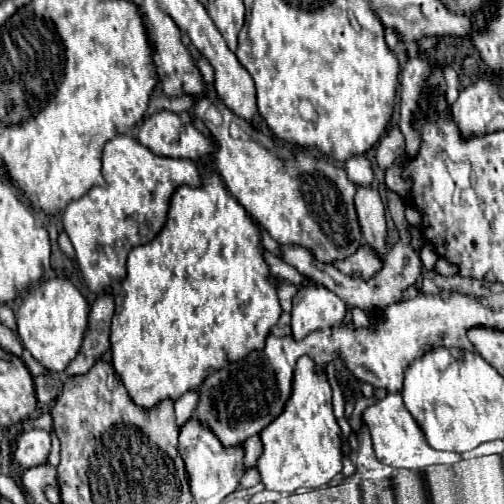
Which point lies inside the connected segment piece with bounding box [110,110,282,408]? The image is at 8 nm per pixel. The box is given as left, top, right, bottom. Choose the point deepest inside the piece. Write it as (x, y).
(199, 295)

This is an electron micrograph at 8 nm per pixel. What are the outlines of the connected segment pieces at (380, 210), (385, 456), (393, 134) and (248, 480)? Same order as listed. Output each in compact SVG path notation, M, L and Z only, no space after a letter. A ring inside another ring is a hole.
M358 186L356 188L356 212L358 212L358 222L362 228L362 236L366 244L378 252L384 254L386 248L386 218L384 218L384 204L374 188Z
M390 392L382 400L378 400L376 404L368 406L362 412L362 422L370 430L376 458L382 464L388 464L388 466L394 466L394 468L418 470L418 468L426 468L426 466L432 466L432 464L454 464L454 462L460 460L460 454L456 454L456 452L440 452L440 450L434 450L434 448L428 446L420 426L414 422L410 412L404 408L402 396L398 392L394 392L394 394Z
M394 126L378 144L376 160L378 166L392 166L398 156L404 154L404 136L398 126Z
M250 468L250 470L242 476L242 484L238 484L236 490L248 490L248 488L256 486L258 482L260 482L260 478L258 478L258 470L256 470L256 468Z

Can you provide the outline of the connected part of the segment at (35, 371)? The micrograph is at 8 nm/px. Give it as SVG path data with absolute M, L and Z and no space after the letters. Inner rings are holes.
M24 350L20 358L22 358L22 362L26 364L26 368L30 370L30 374L32 374L32 376L42 376L42 374L46 374L46 372L48 372L46 368L42 368L42 366L40 366L32 356L30 356L30 352L28 352L28 350Z

